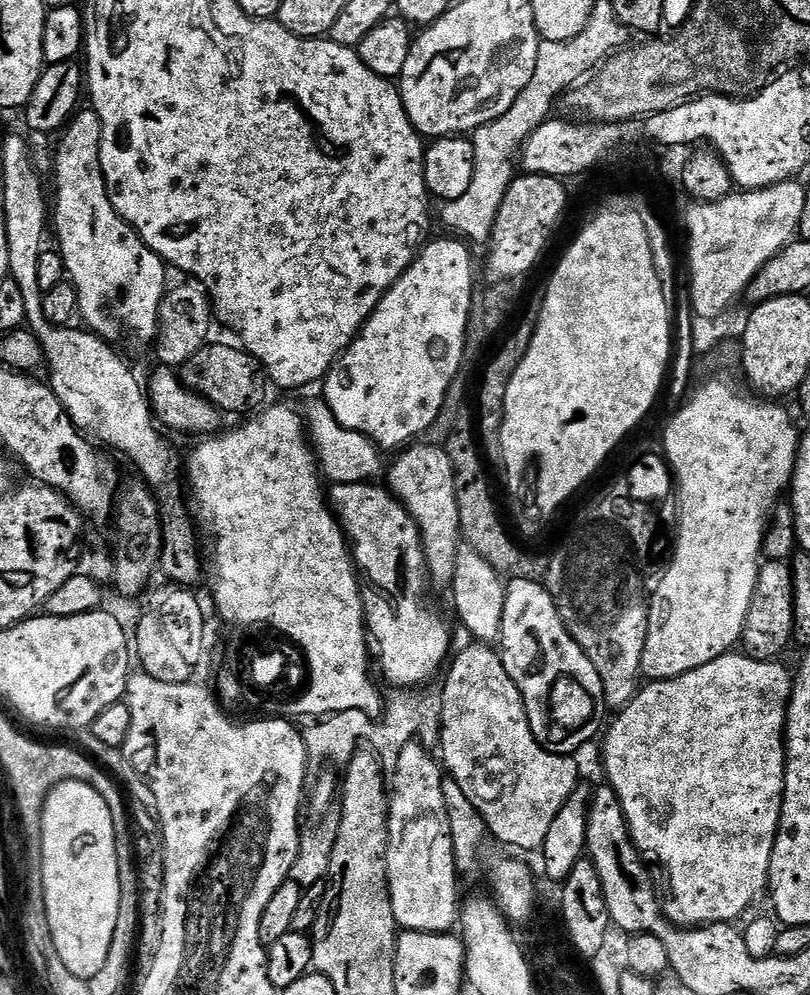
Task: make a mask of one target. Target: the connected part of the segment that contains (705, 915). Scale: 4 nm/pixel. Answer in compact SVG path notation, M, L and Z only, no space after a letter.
M729 654L714 658L714 662L706 662L706 666L698 666L698 670L690 670L686 674L676 676L672 680L653 680L645 683L643 687L637 691L636 696L625 708L619 709L616 721L612 725L607 725L606 731L603 733L604 740L604 772L608 775L607 783L618 794L618 802L622 806L622 810L626 814L626 822L628 823L628 833L632 835L632 842L636 845L640 855L644 857L649 865L657 864L664 871L664 888L662 892L662 907L664 915L677 926L703 926L706 924L722 924L725 922L736 922L736 919L755 902L768 887L768 871L770 870L770 854L774 850L774 842L776 841L776 831L780 825L780 811L782 810L782 802L784 801L784 727L786 726L786 718L788 717L788 703L792 697L792 682L794 679L791 671L787 672L780 662L758 662L754 658L743 654Z

